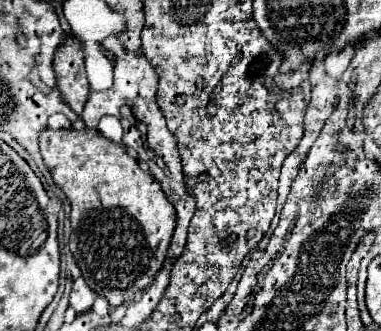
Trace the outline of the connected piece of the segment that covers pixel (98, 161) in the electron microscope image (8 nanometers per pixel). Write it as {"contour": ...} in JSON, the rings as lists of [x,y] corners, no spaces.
{"contour":[[[45,129],[39,137],[39,145],[53,181],[71,201],[69,219],[73,233],[69,239],[69,249],[81,269],[83,279],[97,295],[105,297],[111,307],[133,301],[135,293],[143,293],[143,289],[147,289],[147,285],[155,279],[155,273],[163,267],[171,233],[175,229],[175,209],[167,201],[161,185],[147,171],[143,171],[133,157],[127,155],[123,143],[109,141],[91,129]]]}

